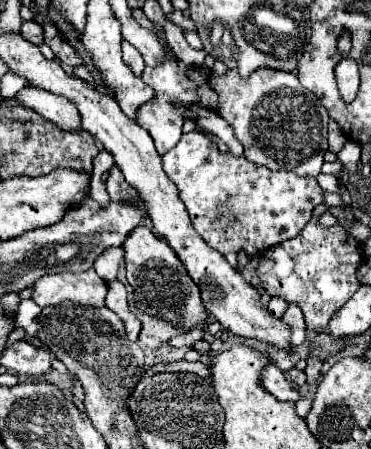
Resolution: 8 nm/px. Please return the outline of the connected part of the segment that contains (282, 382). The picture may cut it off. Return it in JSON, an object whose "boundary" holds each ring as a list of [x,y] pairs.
{"boundary":[[[276,365],[266,369],[266,373],[262,377],[262,387],[268,389],[278,401],[292,401],[292,403],[296,403],[298,399],[302,399],[302,395],[296,389],[296,385],[288,383],[284,373]]]}

